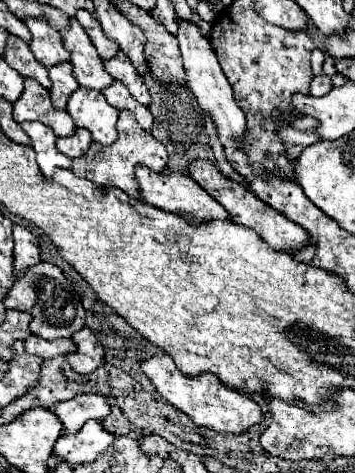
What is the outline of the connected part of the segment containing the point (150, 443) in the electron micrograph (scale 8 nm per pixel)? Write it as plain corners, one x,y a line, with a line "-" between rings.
145,435
141,441
139,441
141,449
151,455
151,453
161,453
163,457
167,457
167,441
159,435

